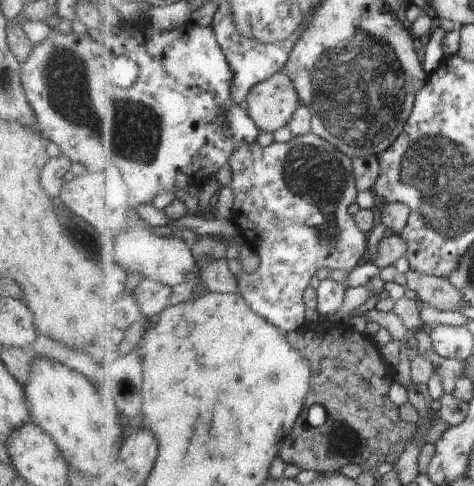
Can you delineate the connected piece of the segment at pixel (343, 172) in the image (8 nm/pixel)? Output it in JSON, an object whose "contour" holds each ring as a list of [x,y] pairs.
{"contour":[[[312,132],[311,134],[304,136],[296,136],[288,143],[273,142],[268,147],[262,147],[260,143],[246,143],[240,147],[239,151],[235,152],[235,155],[232,155],[230,164],[233,171],[233,182],[230,186],[236,193],[233,219],[238,223],[240,230],[245,232],[245,236],[251,238],[262,259],[262,267],[260,267],[256,273],[247,274],[242,271],[238,274],[238,281],[240,281],[240,289],[238,289],[238,291],[240,291],[239,295],[243,296],[248,301],[248,304],[251,305],[252,310],[255,313],[270,320],[276,327],[280,327],[282,332],[298,331],[302,329],[303,326],[307,326],[308,323],[306,321],[307,304],[305,295],[310,287],[310,280],[312,277],[316,276],[316,273],[318,273],[320,269],[326,267],[331,270],[343,270],[350,274],[368,258],[369,236],[360,229],[358,221],[356,221],[355,217],[350,213],[350,207],[356,203],[358,193],[360,192],[359,180],[355,173],[355,161],[344,153],[344,151],[341,151],[338,147],[332,145],[330,141],[327,141],[324,137],[320,137],[320,135]]]}

